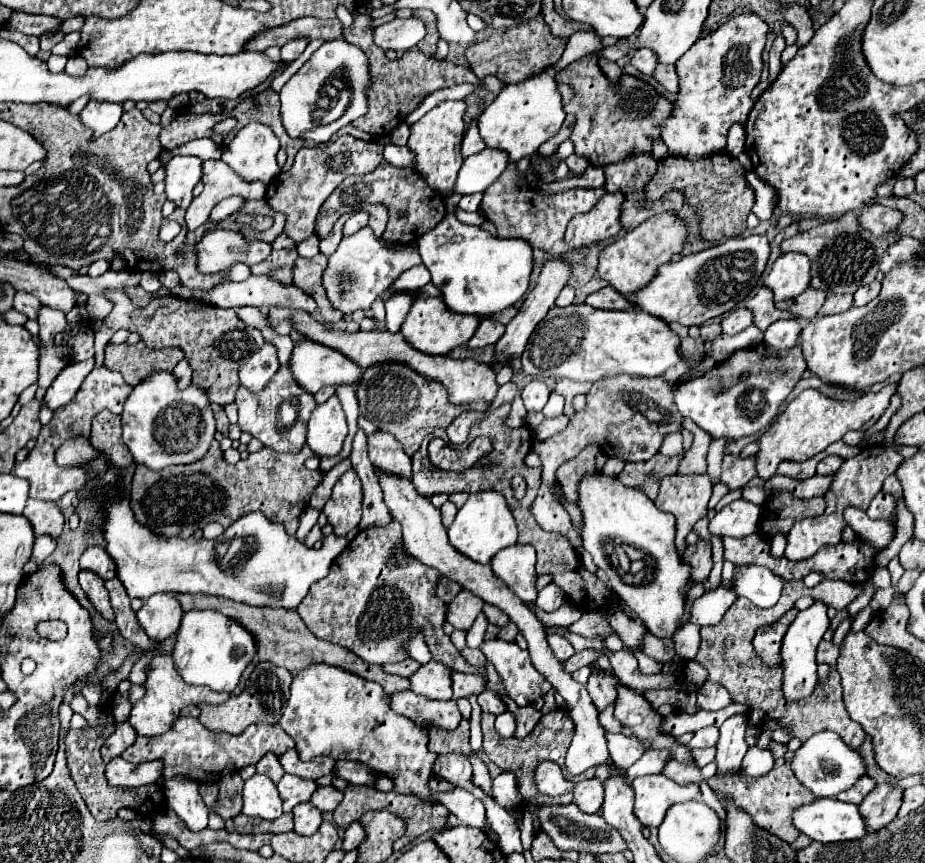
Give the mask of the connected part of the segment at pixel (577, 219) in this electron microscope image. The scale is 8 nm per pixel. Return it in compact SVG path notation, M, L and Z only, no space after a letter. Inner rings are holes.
M621 191L605 193L591 211L575 215L569 221L565 233L565 243L569 245L569 249L581 249L591 241L615 237L623 229L621 227L623 201L625 195Z

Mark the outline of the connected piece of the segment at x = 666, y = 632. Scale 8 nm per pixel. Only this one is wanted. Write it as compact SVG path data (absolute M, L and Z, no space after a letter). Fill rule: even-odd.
M603 473L583 477L579 485L579 507L583 509L583 547L591 553L595 565L607 573L611 589L625 605L635 611L655 637L673 637L687 605L687 585L691 583L691 565L683 561L675 547L675 519L663 513L641 491L623 487L617 479ZM617 545L631 545L645 551L643 571L625 573L615 553Z

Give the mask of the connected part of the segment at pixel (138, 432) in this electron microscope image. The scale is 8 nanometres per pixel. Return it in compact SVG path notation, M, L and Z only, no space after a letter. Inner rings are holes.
M153 371L133 387L123 405L121 425L123 443L129 447L135 463L149 469L165 469L169 465L199 461L215 439L215 417L209 395L193 383L179 389L177 377L173 377L171 371Z

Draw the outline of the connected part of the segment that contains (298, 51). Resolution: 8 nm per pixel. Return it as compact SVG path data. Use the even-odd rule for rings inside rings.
M293 39L281 48L281 60L288 63L293 62L300 57L307 45L306 39Z

